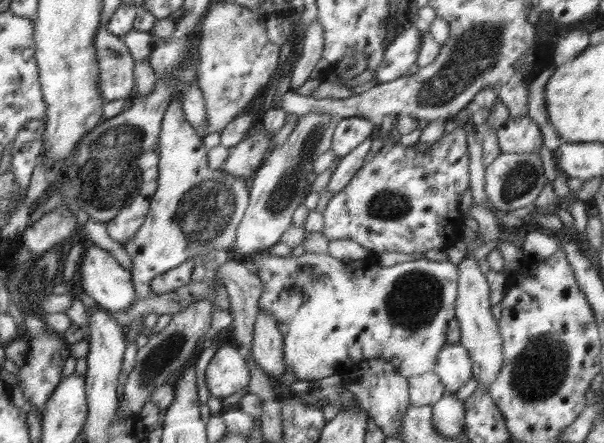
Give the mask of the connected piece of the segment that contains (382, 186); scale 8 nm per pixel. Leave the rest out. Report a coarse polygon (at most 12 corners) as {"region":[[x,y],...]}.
{"region":[[461,125],[398,140],[330,198],[321,232],[377,255],[461,239]]}

